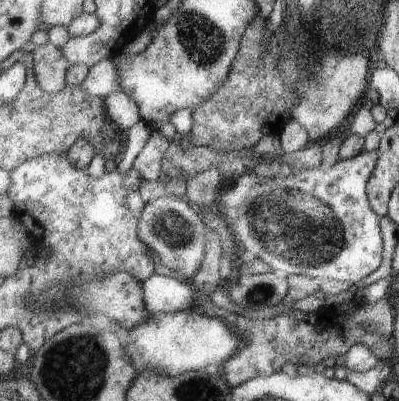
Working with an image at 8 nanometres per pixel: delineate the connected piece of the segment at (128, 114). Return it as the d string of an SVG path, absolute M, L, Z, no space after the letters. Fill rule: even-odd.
M123 90L108 96L104 104L109 120L119 132L128 131L142 119L137 103Z

